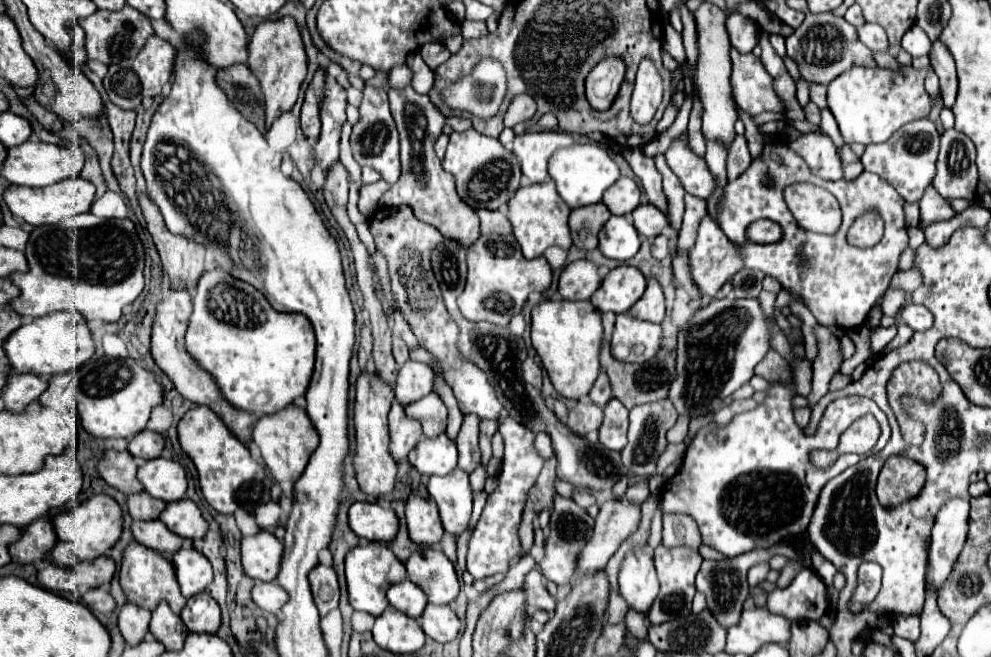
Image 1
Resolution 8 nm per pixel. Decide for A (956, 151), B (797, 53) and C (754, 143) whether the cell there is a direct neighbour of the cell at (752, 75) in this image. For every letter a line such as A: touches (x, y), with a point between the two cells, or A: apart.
A: apart
B: apart
C: touches (743, 110)

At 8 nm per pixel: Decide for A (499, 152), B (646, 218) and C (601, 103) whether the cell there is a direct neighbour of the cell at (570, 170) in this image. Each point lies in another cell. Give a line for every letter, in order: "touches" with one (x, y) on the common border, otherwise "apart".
A: apart
B: apart
C: apart

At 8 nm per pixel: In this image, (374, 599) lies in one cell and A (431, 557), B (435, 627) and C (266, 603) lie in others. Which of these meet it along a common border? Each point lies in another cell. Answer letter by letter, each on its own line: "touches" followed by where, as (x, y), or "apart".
A: touches (406, 570)
B: apart
C: apart

